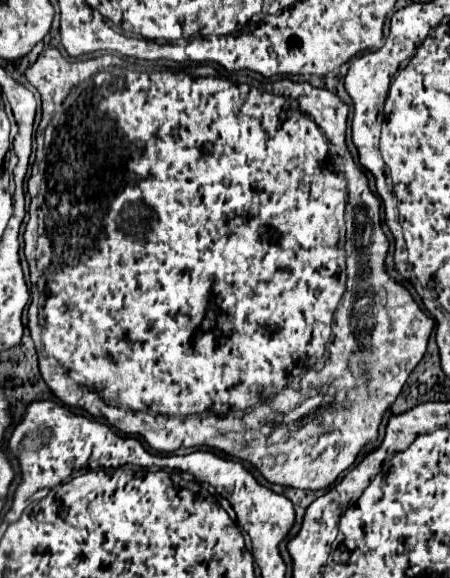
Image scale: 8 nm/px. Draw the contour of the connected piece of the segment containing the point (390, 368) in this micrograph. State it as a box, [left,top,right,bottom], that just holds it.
[24,48,434,490]

